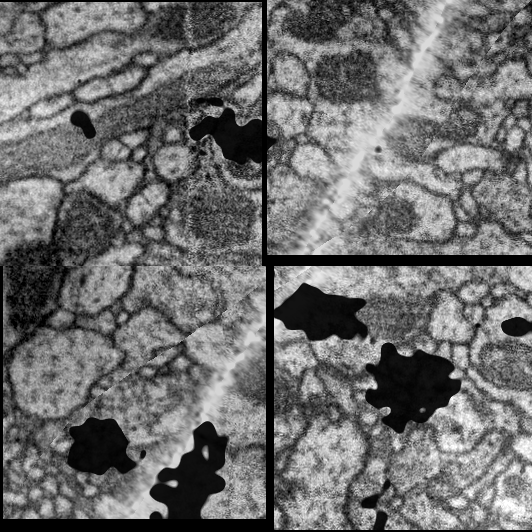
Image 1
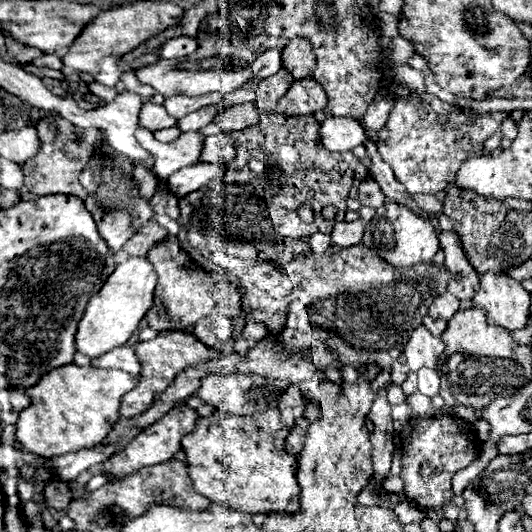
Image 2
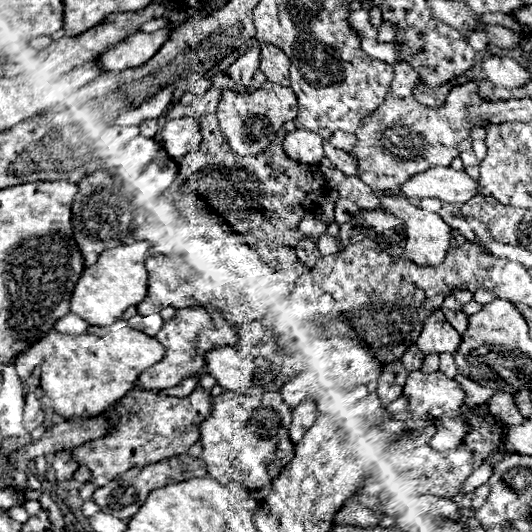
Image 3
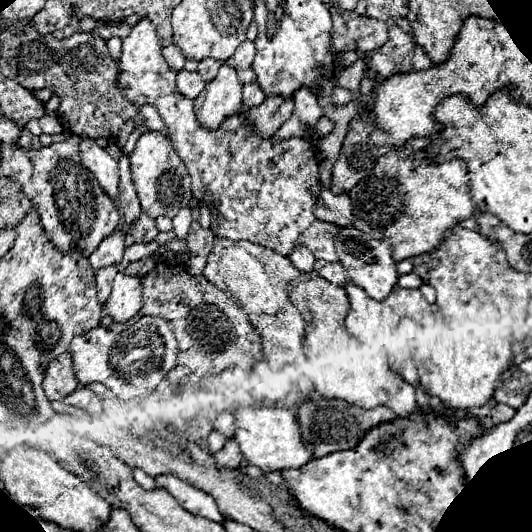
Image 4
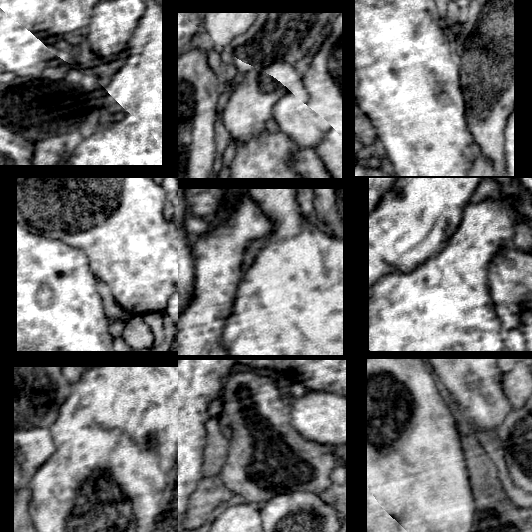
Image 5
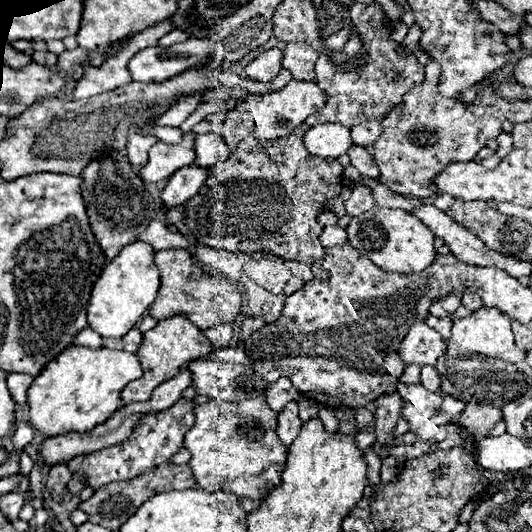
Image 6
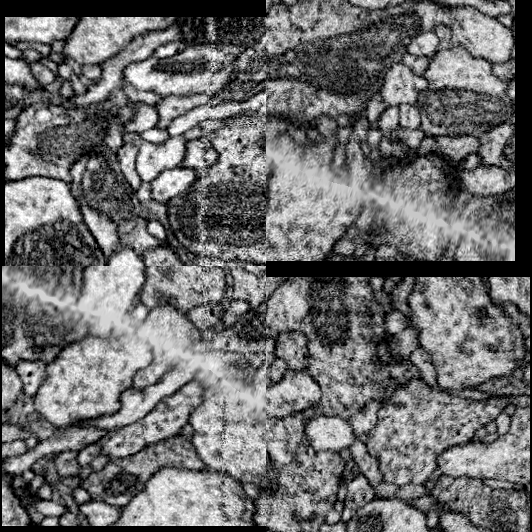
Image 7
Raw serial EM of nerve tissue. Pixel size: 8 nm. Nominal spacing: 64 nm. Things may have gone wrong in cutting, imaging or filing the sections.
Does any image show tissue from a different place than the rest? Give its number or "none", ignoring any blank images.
5

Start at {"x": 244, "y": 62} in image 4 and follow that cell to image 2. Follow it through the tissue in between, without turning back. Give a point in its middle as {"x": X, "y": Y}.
{"x": 428, "y": 380}

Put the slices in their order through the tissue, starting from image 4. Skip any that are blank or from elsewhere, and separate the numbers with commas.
4, 1, 3, 6, 7, 2

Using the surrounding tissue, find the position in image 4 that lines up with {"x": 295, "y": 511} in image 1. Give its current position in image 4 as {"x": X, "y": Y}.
{"x": 475, "y": 97}

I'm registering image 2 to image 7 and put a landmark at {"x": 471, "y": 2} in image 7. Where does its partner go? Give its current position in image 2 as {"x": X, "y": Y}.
{"x": 489, "y": 259}

